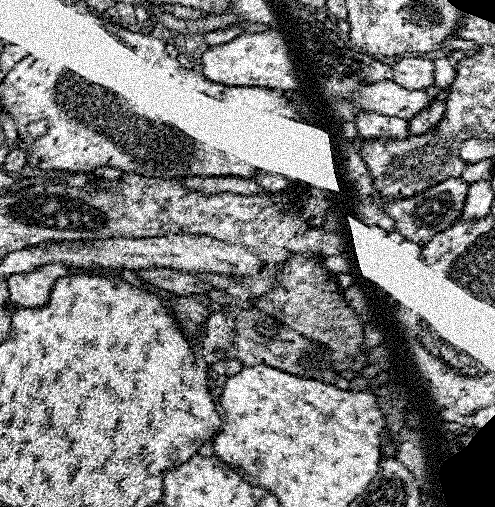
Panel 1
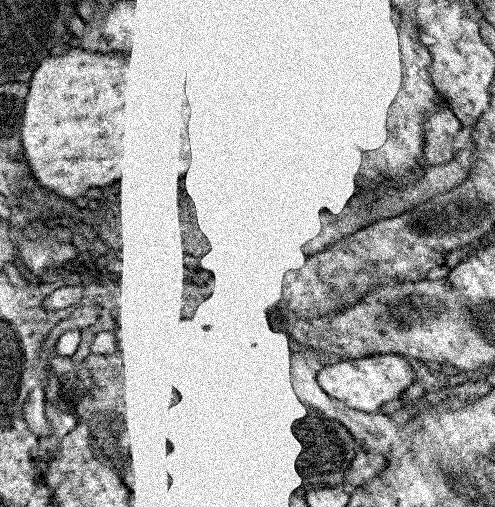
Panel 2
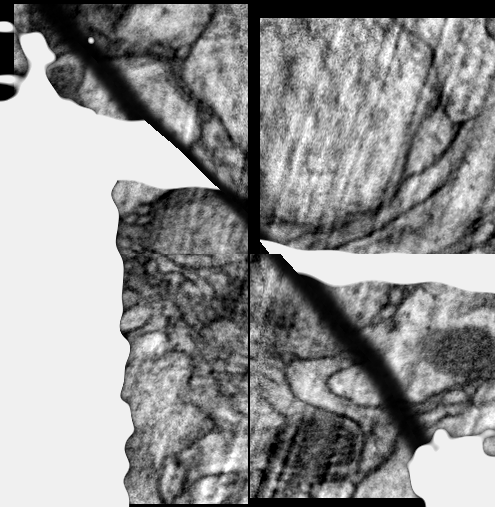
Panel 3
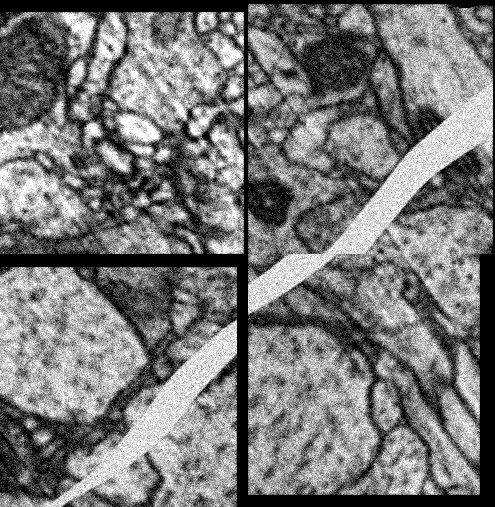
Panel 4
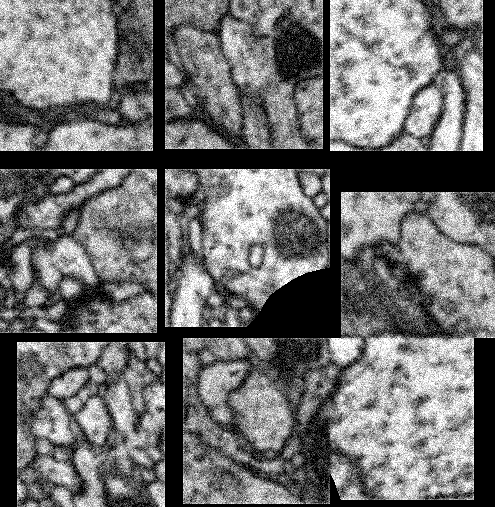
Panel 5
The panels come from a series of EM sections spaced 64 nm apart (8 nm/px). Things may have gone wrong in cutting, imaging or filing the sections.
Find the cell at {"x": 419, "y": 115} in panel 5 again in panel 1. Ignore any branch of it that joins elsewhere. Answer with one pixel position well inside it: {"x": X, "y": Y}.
{"x": 30, "y": 289}

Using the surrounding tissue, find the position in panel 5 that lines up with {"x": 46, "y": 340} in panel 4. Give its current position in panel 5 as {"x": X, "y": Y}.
{"x": 42, "y": 32}

